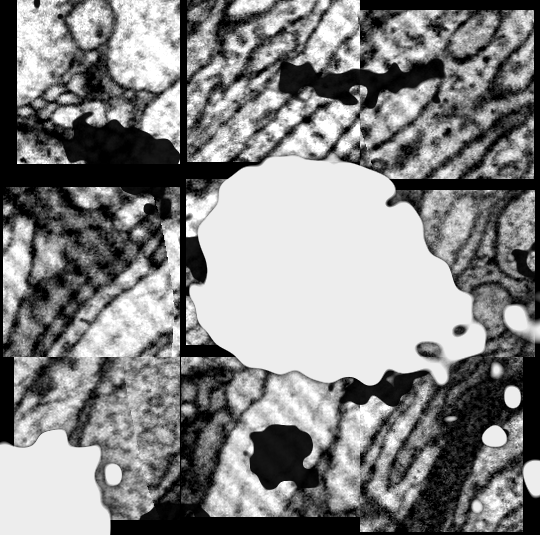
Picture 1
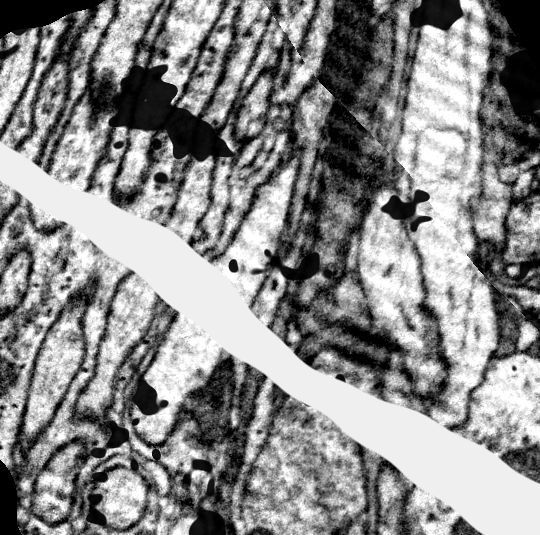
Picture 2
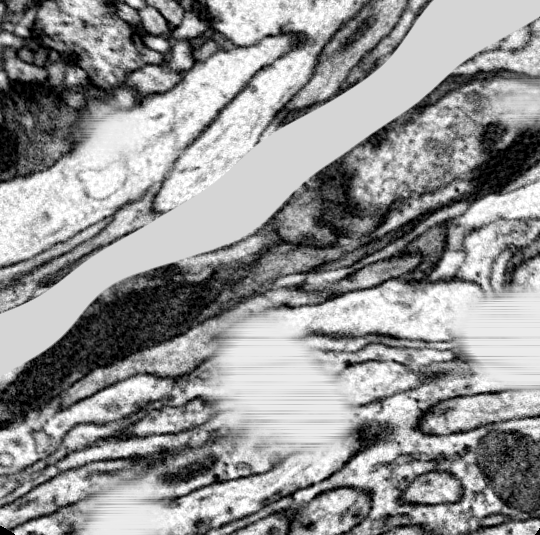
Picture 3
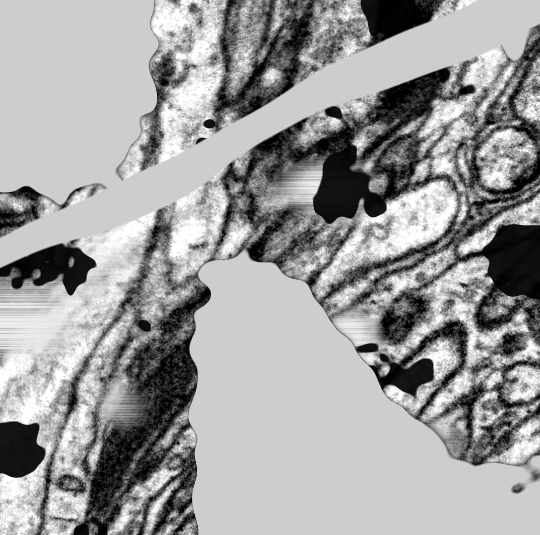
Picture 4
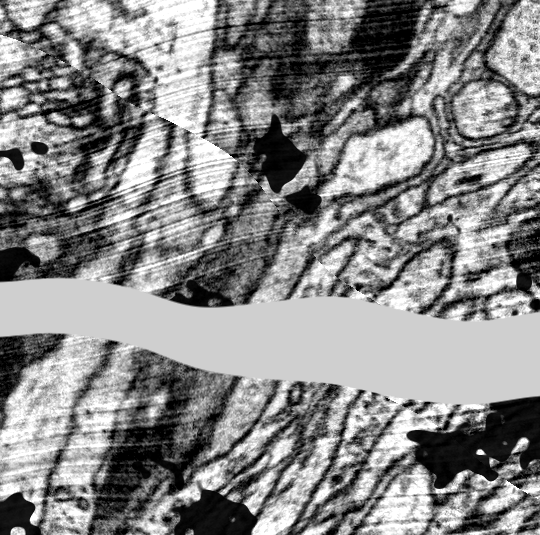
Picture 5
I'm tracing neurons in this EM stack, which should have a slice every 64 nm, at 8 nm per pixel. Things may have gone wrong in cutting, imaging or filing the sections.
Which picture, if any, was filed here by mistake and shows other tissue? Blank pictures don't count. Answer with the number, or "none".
none

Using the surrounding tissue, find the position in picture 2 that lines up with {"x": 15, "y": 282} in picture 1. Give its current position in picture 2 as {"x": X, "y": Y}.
{"x": 368, "y": 241}

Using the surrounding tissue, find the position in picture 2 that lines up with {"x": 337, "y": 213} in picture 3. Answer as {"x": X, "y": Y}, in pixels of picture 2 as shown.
{"x": 326, "y": 355}

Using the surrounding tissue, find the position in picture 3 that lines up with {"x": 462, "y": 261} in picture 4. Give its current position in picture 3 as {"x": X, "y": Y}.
{"x": 456, "y": 364}

